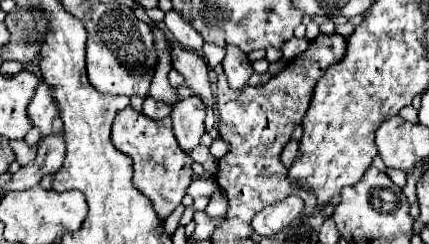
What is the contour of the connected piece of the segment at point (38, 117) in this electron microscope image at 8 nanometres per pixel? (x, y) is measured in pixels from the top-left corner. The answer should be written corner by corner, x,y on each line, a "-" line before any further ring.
41,80
41,84
37,86
35,96
33,96
31,104
29,104
29,116
31,116
33,124
39,126
41,136
57,134
57,132
63,130
63,120
59,120
59,108
55,108
55,100
51,100
51,88
47,88
47,84
43,84
43,80

